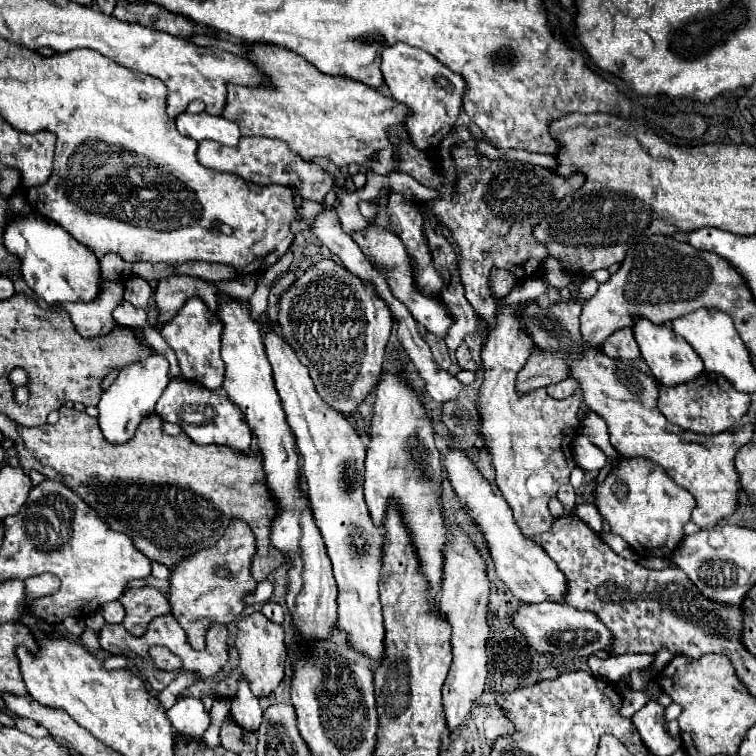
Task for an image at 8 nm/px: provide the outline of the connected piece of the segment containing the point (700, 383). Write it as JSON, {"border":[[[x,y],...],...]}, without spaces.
{"border":[[[703,372],[697,380],[687,384],[659,388],[659,410],[663,412],[663,416],[679,428],[703,436],[713,436],[729,430],[737,420],[741,420],[747,414],[749,402],[749,394],[737,392],[723,376],[713,372]]]}

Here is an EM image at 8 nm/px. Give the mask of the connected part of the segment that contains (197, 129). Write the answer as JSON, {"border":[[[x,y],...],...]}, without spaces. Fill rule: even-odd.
{"border":[[[183,112],[175,118],[179,134],[193,138],[197,142],[201,140],[215,140],[219,144],[235,148],[239,144],[239,126],[223,116],[211,116],[207,112],[203,114],[189,114]]]}

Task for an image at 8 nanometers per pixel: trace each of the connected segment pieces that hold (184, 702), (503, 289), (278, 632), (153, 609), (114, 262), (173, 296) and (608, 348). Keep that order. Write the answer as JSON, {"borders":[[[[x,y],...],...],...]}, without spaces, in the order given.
{"borders":[[[[183,696],[175,702],[173,708],[167,710],[167,716],[175,728],[175,732],[187,738],[201,738],[209,728],[209,714],[199,698]]],[[[497,268],[491,270],[491,288],[493,288],[495,296],[499,296],[499,298],[507,296],[515,284],[517,284],[515,278],[507,270],[497,270]]],[[[253,612],[249,616],[243,616],[239,622],[237,622],[239,630],[237,630],[237,648],[239,648],[239,664],[237,668],[227,676],[223,678],[221,682],[215,684],[215,694],[221,698],[221,700],[231,700],[231,684],[237,684],[239,678],[245,678],[249,682],[249,688],[251,692],[257,696],[257,698],[263,698],[267,694],[271,694],[279,682],[283,680],[283,674],[285,674],[285,660],[287,660],[287,650],[285,650],[285,632],[279,624],[273,624],[269,622],[261,612]]],[[[151,586],[129,588],[121,596],[121,604],[125,606],[125,612],[127,612],[123,626],[133,636],[143,636],[147,630],[147,624],[155,616],[163,616],[163,614],[171,612],[167,594],[163,594]]],[[[107,254],[103,262],[99,262],[99,272],[103,280],[119,280],[121,278],[121,258],[117,254]]],[[[169,276],[167,280],[165,280],[165,278],[159,280],[157,286],[155,286],[155,292],[153,292],[153,298],[155,298],[155,302],[157,302],[157,308],[161,310],[161,314],[159,314],[159,324],[163,324],[163,322],[167,322],[169,318],[173,318],[175,312],[179,310],[179,306],[183,306],[185,300],[189,300],[189,298],[193,298],[193,296],[203,298],[203,300],[207,302],[207,308],[209,308],[211,312],[217,312],[217,298],[215,298],[215,296],[217,296],[217,288],[215,288],[213,284],[209,284],[209,282],[201,280],[201,278],[189,278],[189,276]]],[[[621,328],[615,334],[611,334],[603,346],[601,352],[607,354],[609,358],[625,358],[625,360],[639,360],[641,352],[635,342],[633,330],[631,328]]]]}

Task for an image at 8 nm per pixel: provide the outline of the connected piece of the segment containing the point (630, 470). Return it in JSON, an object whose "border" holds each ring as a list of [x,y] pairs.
{"border":[[[619,458],[617,468],[597,484],[593,504],[607,520],[609,530],[621,536],[637,554],[665,558],[681,542],[683,526],[695,508],[695,498],[677,486],[659,464],[647,458]]]}

